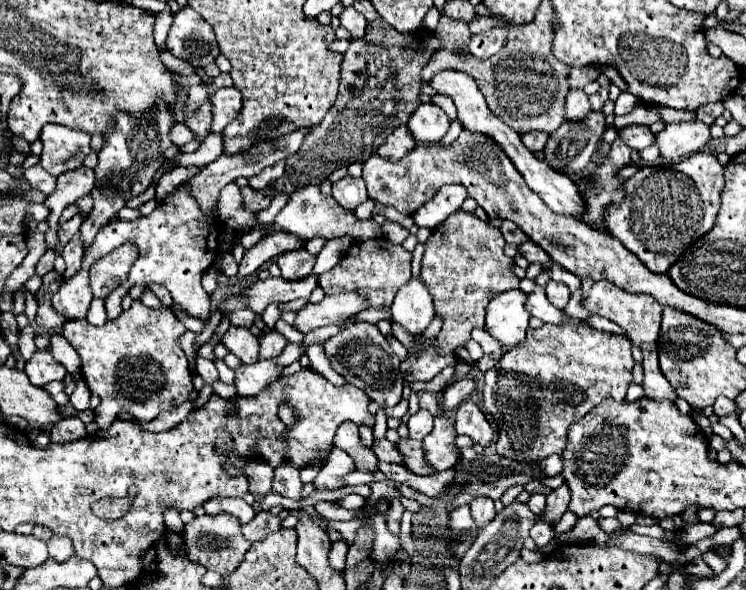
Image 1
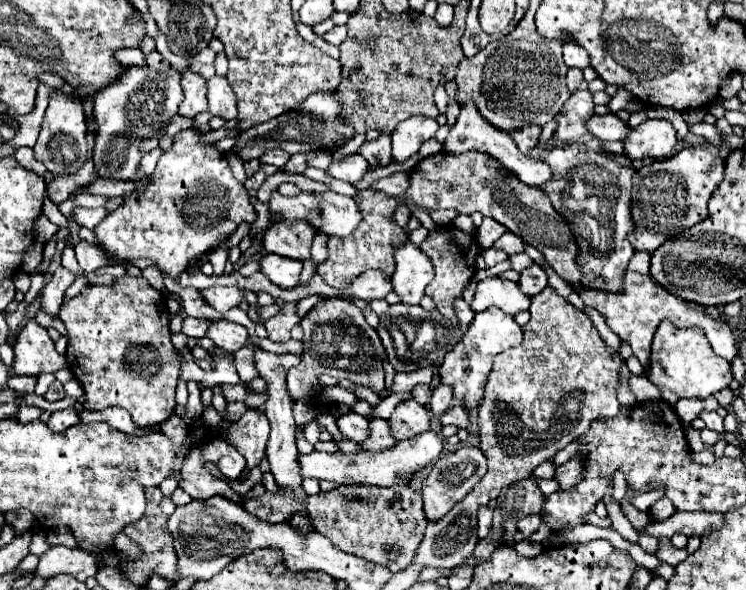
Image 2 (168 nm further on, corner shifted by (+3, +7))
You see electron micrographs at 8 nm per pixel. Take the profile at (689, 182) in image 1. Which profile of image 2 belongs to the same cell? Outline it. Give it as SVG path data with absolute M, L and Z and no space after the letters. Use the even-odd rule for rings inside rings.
M704 147L682 149L670 159L644 165L632 177L632 219L636 223L636 233L630 235L632 245L636 249L648 249L652 253L664 241L704 221L708 215L708 201L722 179L724 159L712 155Z

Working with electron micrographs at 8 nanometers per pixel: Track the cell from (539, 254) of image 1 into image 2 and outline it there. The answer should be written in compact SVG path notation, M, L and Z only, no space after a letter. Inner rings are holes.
M506 231L492 247L494 247L494 249L502 249L502 251L508 253L508 255L514 255L514 253L524 251L524 241L522 241L520 237L516 237L514 233Z

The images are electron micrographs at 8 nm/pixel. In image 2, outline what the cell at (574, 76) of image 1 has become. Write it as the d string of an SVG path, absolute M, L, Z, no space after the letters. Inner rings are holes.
M564 41L564 63L568 67L578 67L578 69L586 69L590 67L590 57L588 53L576 45L574 41Z

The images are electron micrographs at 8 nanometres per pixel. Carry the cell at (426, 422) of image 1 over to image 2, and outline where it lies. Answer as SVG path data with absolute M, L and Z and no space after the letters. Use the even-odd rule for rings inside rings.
M410 397L396 405L394 413L388 419L388 427L396 441L412 439L430 429L430 411L426 407L420 407L420 403Z

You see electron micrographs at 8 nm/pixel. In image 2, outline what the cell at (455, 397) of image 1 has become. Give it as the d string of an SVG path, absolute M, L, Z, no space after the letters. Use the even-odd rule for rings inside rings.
M438 385L432 393L432 399L430 399L430 411L440 417L442 413L446 413L452 405L452 389L448 385Z

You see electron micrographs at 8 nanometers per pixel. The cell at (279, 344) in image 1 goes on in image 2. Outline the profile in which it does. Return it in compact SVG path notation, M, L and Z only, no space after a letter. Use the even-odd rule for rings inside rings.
M284 303L280 313L274 315L266 323L268 339L272 339L272 341L288 341L292 327L298 325L298 323L300 323L300 315L296 313L296 303Z

